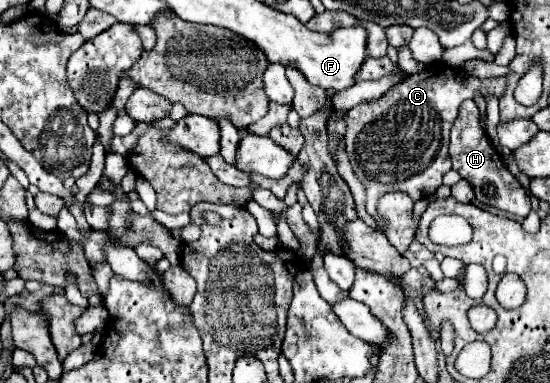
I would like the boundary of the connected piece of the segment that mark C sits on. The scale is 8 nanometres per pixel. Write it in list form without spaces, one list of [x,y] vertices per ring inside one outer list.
[[[440,62],[414,76],[406,76],[380,100],[354,106],[346,114],[346,152],[366,188],[368,214],[376,216],[376,204],[388,192],[406,192],[416,200],[424,190],[420,184],[430,184],[430,194],[434,194],[442,184],[442,176],[452,168],[448,144],[460,104],[480,92],[484,98],[492,92],[500,98],[504,88],[506,78],[476,78],[462,68]]]

